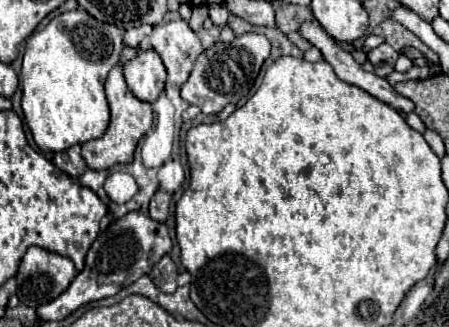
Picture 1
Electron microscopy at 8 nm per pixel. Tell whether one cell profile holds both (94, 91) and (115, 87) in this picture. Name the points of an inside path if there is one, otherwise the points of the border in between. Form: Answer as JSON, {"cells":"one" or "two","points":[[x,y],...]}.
{"cells":"two","points":[[106,130],[110,124],[111,111],[105,94],[105,82],[110,71],[116,65],[121,64]]}

